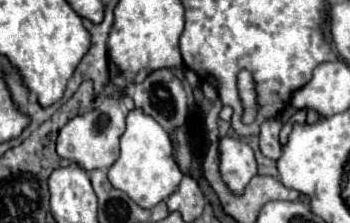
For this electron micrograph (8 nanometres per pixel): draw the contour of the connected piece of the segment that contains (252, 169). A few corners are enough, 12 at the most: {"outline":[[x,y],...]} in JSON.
{"outline":[[220,139],[220,175],[242,195],[256,175],[252,149]]}

